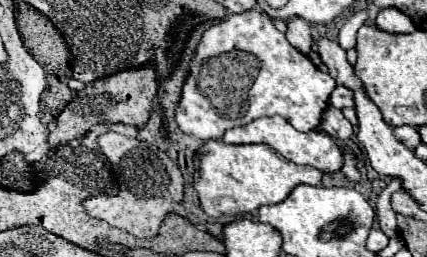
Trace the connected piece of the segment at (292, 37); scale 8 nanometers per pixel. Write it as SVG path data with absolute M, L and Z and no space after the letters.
M295 17L295 19L289 19L287 21L287 25L289 25L289 29L287 29L287 41L297 49L297 51L301 51L301 53L309 53L311 51L311 45L313 45L313 37L311 37L311 43L309 43L309 25L303 21L303 19L299 19L299 17Z

